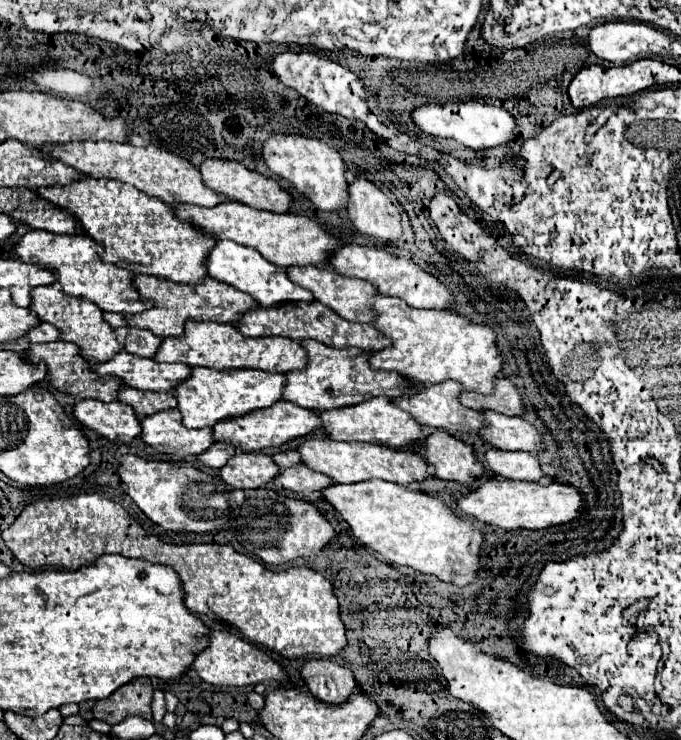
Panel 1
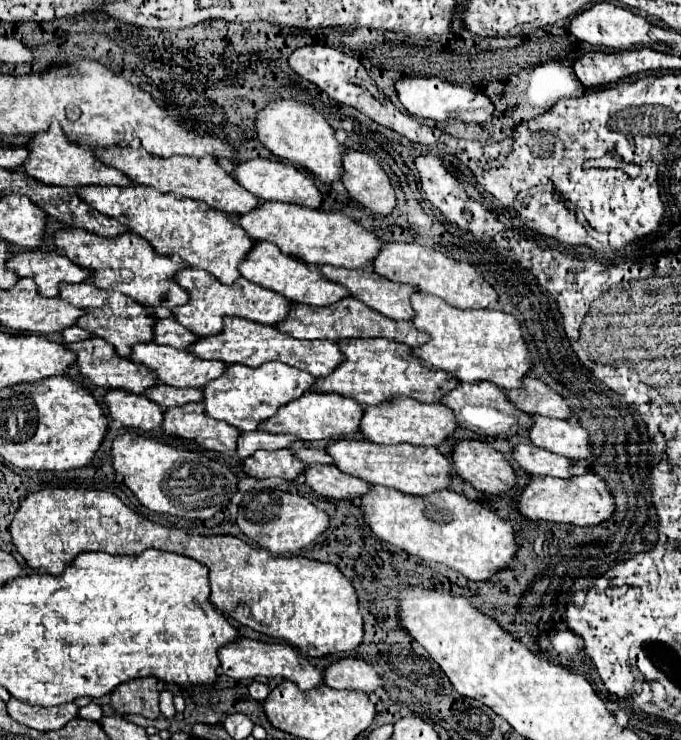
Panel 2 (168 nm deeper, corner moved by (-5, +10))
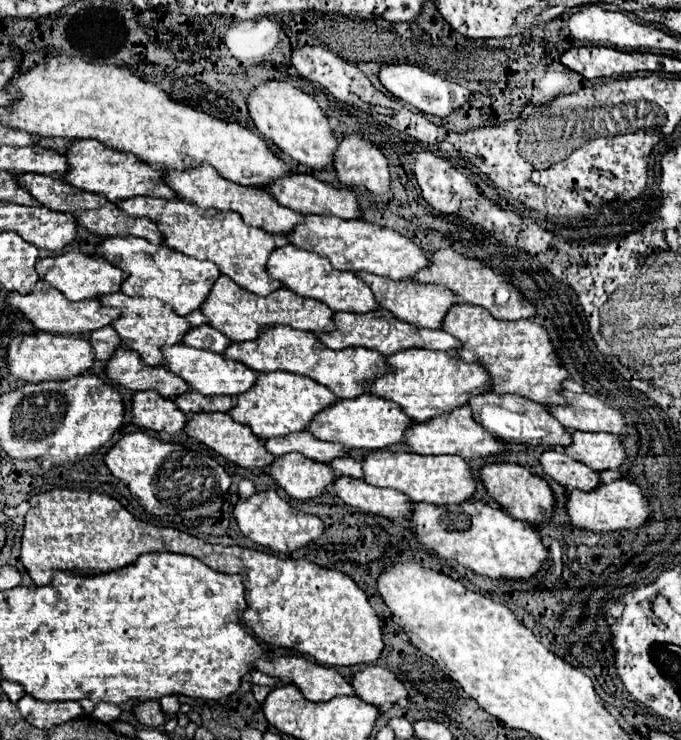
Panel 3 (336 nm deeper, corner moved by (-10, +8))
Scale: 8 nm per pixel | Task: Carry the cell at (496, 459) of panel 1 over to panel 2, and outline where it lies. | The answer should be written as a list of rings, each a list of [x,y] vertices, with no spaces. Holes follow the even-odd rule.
[[[518,444],[512,450],[512,456],[520,464],[520,468],[526,470],[530,476],[558,476],[558,478],[572,476],[568,470],[572,462],[566,456],[546,452],[542,448],[536,448],[534,444]]]

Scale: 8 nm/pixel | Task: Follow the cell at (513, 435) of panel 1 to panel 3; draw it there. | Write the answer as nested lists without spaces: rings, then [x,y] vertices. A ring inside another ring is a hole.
[[[571,430],[571,436],[573,444],[565,448],[565,452],[597,472],[617,470],[627,460],[627,452],[621,444],[621,438],[615,434]]]

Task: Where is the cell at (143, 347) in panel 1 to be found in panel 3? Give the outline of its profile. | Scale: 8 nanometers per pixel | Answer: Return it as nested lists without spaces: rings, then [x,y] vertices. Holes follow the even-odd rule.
[[[197,326],[197,328],[193,328],[193,330],[187,332],[183,344],[223,354],[233,344],[233,340],[229,340],[223,334],[219,334],[219,330],[215,330],[211,326]]]

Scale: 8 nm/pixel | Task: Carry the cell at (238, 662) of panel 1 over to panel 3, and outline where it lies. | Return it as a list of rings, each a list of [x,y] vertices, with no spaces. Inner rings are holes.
[[[303,656],[257,660],[255,670],[261,670],[267,676],[277,676],[283,682],[293,682],[311,702],[327,702],[339,694],[355,694],[349,680],[335,668],[321,666]]]

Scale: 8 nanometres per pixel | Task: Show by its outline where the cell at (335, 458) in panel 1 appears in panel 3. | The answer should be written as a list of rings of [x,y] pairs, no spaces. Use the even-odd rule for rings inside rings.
[[[375,450],[363,460],[365,482],[373,486],[385,486],[401,490],[411,496],[413,502],[427,502],[437,506],[463,504],[473,500],[477,492],[477,482],[471,466],[459,456],[421,456],[415,452],[391,452]]]

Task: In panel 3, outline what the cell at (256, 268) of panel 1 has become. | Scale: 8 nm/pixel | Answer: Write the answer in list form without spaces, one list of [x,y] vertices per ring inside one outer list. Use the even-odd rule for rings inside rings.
[[[293,244],[275,248],[271,252],[271,258],[267,262],[267,272],[271,278],[285,284],[285,288],[297,292],[299,296],[321,300],[321,302],[329,304],[329,308],[335,312],[345,310],[345,312],[355,312],[355,314],[367,314],[367,312],[373,312],[379,308],[371,288],[357,274],[335,270],[325,256],[307,252]]]

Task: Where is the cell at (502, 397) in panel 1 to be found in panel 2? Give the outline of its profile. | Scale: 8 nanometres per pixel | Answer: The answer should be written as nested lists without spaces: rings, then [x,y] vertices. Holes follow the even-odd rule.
[[[522,378],[522,388],[518,390],[506,390],[504,392],[510,404],[518,410],[524,410],[526,414],[540,414],[548,418],[570,418],[570,408],[558,396],[552,392],[544,382],[536,378]]]

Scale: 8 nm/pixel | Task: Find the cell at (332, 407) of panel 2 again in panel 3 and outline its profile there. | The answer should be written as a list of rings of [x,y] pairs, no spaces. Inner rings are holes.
[[[365,394],[355,400],[339,400],[325,412],[319,412],[311,424],[309,432],[325,442],[339,442],[347,448],[367,448],[367,450],[383,450],[391,448],[395,444],[405,442],[405,430],[411,428],[415,420],[405,416],[405,412],[391,404],[389,400],[383,400],[381,396],[375,394]]]

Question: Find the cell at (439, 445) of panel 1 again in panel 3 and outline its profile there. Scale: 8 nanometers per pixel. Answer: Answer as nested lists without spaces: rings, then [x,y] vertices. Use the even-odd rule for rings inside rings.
[[[485,464],[481,468],[481,478],[483,478],[483,484],[487,488],[487,494],[501,504],[501,508],[505,512],[509,512],[513,518],[517,520],[523,520],[531,526],[539,526],[547,520],[551,520],[551,512],[553,512],[553,506],[555,506],[555,496],[549,488],[549,484],[531,474],[527,468],[519,466],[519,464]]]

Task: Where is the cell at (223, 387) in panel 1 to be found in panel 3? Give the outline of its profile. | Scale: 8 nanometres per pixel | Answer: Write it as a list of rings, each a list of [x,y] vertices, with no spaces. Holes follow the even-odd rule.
[[[263,372],[259,374],[259,380],[255,382],[255,388],[251,388],[251,392],[245,392],[243,396],[235,396],[235,408],[229,410],[229,416],[235,422],[251,426],[255,436],[267,440],[267,438],[287,436],[291,432],[307,430],[311,418],[335,402],[339,402],[339,398],[327,386],[307,376],[299,376],[291,372]]]

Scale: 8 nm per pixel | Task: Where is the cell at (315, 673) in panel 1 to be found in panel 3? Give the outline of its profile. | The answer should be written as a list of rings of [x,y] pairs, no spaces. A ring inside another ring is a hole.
[[[369,664],[357,672],[353,676],[353,688],[361,700],[373,706],[381,706],[385,702],[395,704],[397,700],[407,698],[407,688],[397,680],[397,676],[377,664]]]

